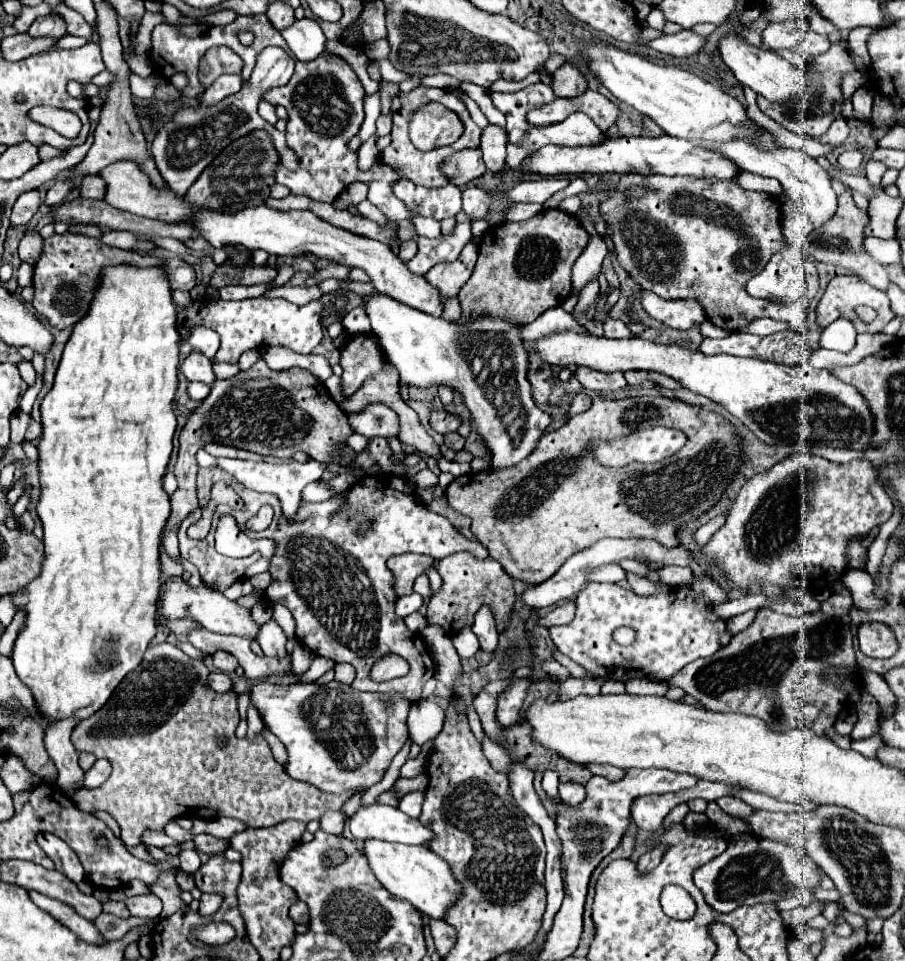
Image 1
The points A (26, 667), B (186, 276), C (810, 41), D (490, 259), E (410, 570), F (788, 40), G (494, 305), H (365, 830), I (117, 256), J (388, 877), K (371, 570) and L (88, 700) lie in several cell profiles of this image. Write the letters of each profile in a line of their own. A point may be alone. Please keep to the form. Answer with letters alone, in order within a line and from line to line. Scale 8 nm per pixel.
A L
B I
C
D G
E
F
H
J
K

